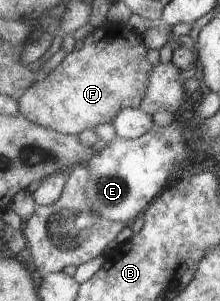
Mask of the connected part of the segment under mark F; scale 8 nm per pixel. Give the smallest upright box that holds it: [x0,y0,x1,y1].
[18,25,153,135]

